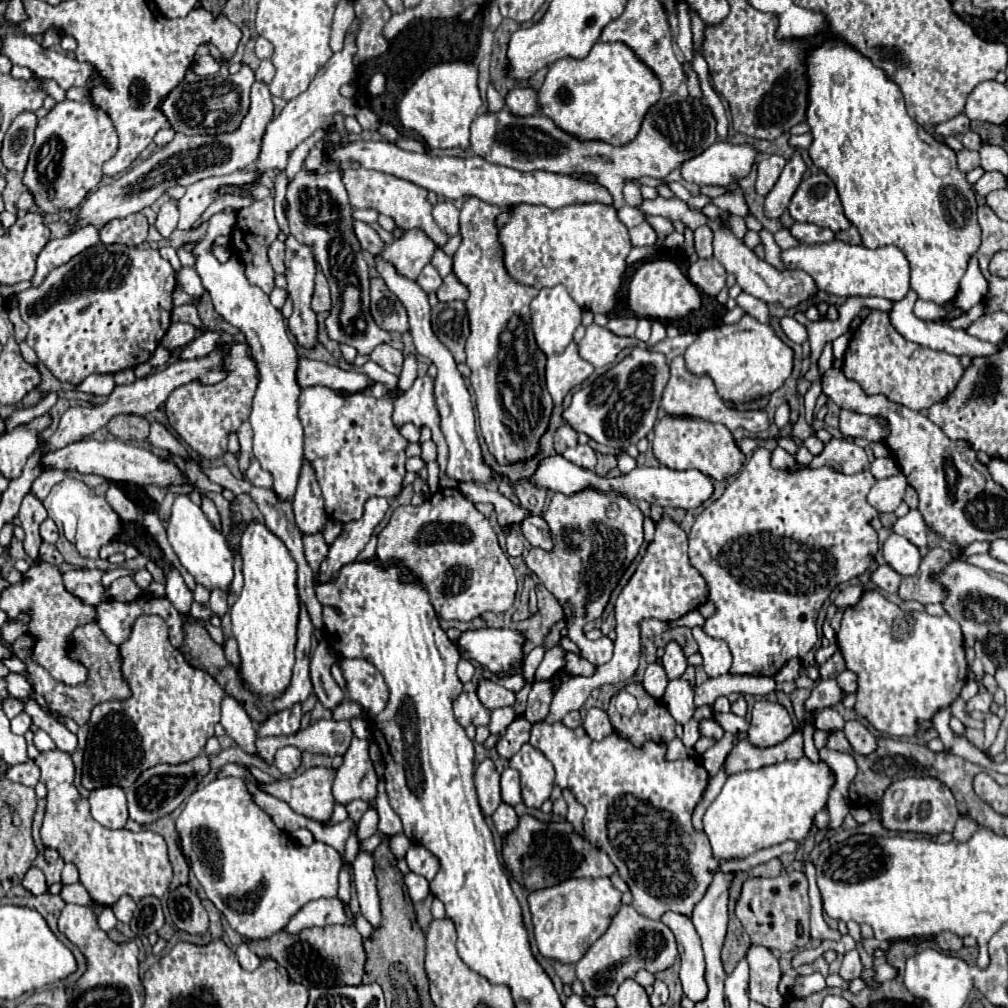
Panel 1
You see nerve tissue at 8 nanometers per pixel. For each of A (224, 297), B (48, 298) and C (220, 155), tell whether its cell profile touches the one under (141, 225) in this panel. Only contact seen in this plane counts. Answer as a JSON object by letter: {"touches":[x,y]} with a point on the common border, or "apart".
{"A":"apart","B":{"touches":[121,244]},"C":{"touches":[120,217]}}

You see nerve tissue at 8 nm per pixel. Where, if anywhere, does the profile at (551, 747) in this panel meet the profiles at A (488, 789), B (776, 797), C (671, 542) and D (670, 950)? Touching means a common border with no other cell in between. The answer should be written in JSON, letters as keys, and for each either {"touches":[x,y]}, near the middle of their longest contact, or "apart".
{"A":"apart","B":{"touches":[710,846]},"C":{"touches":[551,723]},"D":{"touches":[643,914]}}

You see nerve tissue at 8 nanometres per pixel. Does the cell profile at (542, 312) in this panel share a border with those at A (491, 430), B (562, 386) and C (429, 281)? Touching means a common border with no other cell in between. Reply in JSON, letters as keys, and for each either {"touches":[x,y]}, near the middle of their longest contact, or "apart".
{"A":{"touches":[531,327]},"B":{"touches":[560,352]},"C":"apart"}

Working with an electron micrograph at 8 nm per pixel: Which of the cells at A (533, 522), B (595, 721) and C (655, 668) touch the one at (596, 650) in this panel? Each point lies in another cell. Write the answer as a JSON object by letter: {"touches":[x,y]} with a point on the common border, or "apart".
{"A":{"touches":[549,534]},"B":"apart","C":"apart"}

